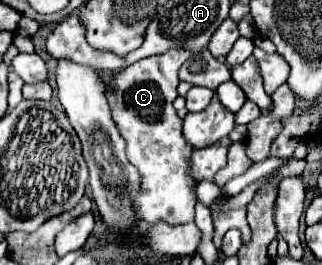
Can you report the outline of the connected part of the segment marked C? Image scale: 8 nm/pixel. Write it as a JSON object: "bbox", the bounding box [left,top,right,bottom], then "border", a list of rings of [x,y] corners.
{"bbox":[106,48,194,226],"border":[[[172,48],[160,56],[148,56],[112,80],[106,74],[112,92],[106,90],[112,118],[126,140],[126,158],[140,172],[140,196],[136,196],[136,214],[144,222],[166,220],[170,226],[194,222],[194,180],[188,176],[192,158],[192,146],[182,134],[182,120],[176,116],[172,102],[176,100],[178,68],[188,60],[192,52],[184,48]]]}

